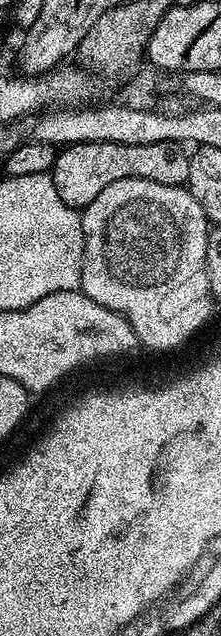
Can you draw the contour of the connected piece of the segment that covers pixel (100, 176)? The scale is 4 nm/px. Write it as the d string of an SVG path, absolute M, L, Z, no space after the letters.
M88 141L87 143L75 143L64 146L58 152L51 170L51 176L55 183L55 191L59 191L59 199L67 203L73 209L84 210L95 199L95 195L101 194L111 183L119 183L119 179L147 179L164 185L184 186L189 180L189 153L180 144L172 141L163 143L103 143L102 141Z

